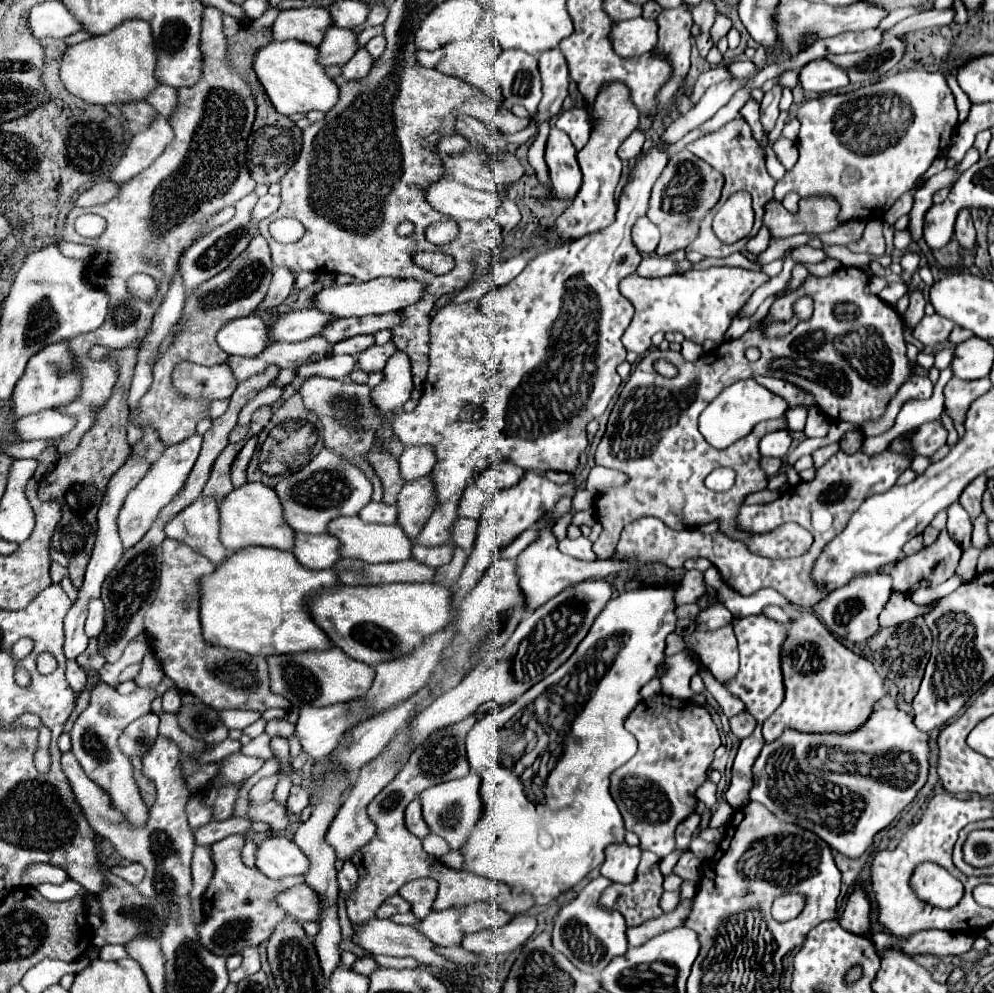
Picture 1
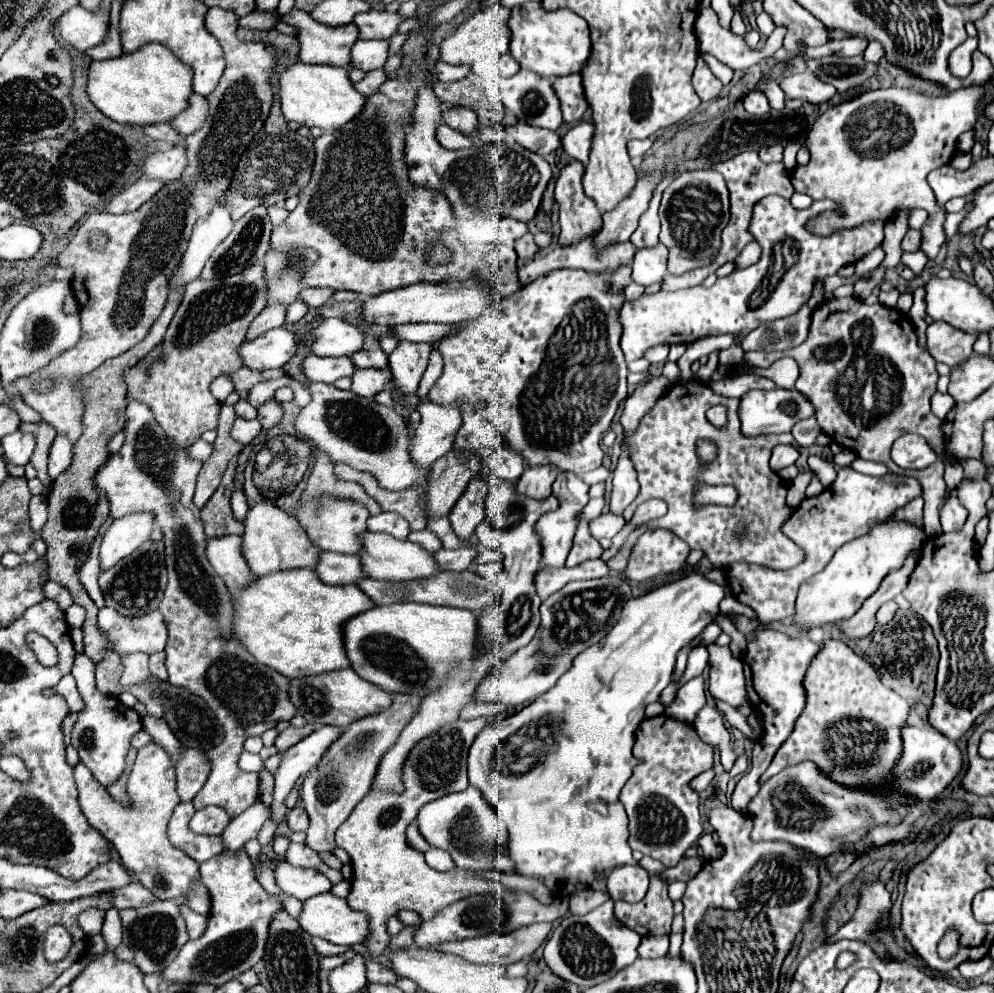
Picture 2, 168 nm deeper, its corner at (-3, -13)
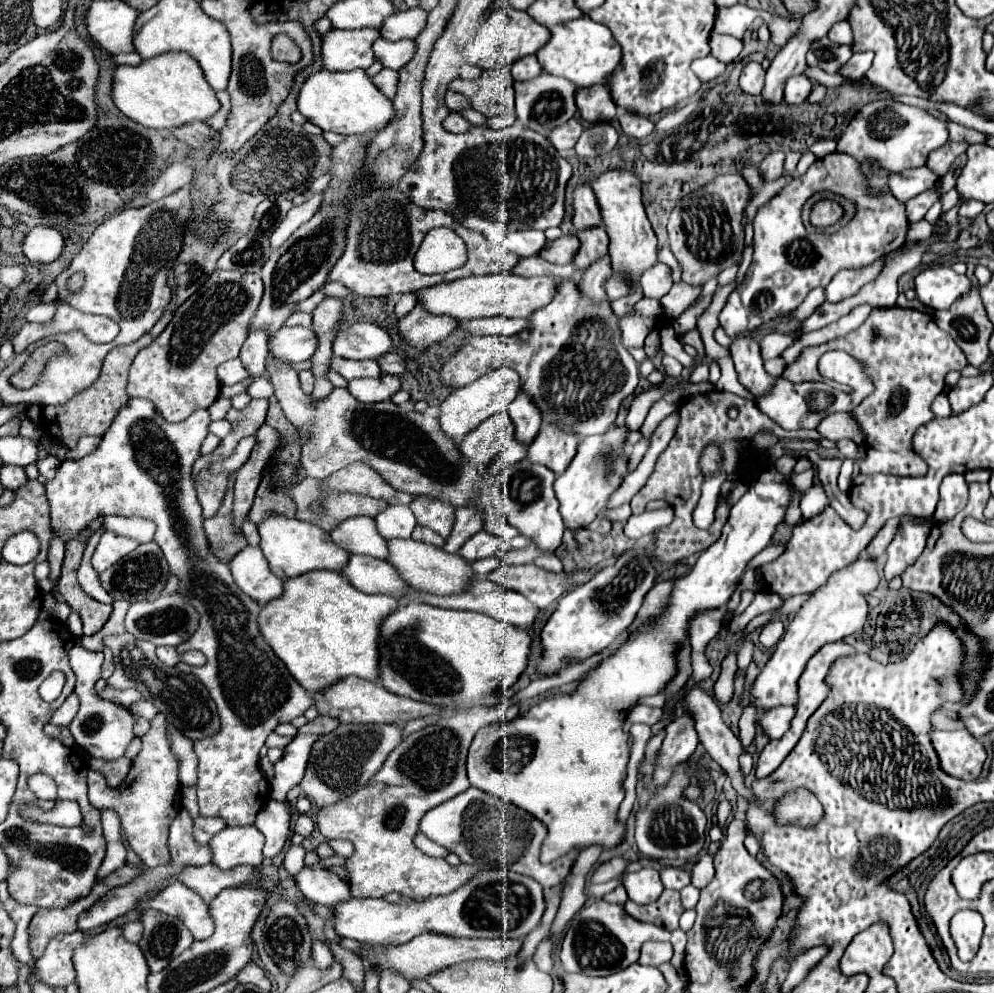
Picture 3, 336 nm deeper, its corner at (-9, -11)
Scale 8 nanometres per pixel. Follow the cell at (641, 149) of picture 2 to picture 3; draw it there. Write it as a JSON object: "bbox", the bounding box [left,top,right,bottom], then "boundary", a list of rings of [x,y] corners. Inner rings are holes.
{"bbox":[618,112,654,138],"boundary":[[[622,112],[620,116],[618,116],[618,120],[620,120],[620,126],[622,126],[622,132],[626,134],[626,136],[634,136],[634,138],[646,138],[646,136],[650,136],[652,134],[652,130],[654,130],[654,122],[650,120],[650,118],[644,118],[644,116],[640,116],[640,114],[632,114],[632,112]]]}

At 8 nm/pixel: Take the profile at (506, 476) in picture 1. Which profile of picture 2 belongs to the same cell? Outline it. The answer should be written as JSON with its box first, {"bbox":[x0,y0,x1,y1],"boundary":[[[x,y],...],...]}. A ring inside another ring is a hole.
{"bbox":[480,446,524,482],"boundary":[[[498,446],[498,450],[484,462],[480,476],[496,478],[506,482],[516,482],[524,472],[524,460],[508,446]]]}

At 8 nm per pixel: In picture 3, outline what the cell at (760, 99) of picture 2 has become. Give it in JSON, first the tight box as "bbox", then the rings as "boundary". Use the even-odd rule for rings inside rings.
{"bbox":[740,62,766,96],"boundary":[[[758,62],[744,64],[742,74],[740,74],[742,90],[748,92],[748,94],[754,94],[754,96],[760,96],[762,94],[762,84],[764,84],[764,74],[766,74],[766,70]]]}

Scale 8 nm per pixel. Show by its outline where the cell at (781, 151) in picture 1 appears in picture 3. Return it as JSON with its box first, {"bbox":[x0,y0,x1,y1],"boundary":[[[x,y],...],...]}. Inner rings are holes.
{"bbox":[810,140,836,158],"boundary":[[[820,140],[820,142],[816,142],[810,150],[812,150],[818,158],[824,158],[826,154],[836,152],[836,142],[834,142],[834,140]]]}

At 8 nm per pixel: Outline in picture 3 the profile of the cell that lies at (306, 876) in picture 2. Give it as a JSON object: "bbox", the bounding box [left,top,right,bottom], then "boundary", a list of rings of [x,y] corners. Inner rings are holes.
{"bbox":[296,868,352,906],"boundary":[[[304,868],[298,876],[296,882],[302,890],[302,894],[316,904],[324,904],[324,906],[334,906],[340,902],[346,902],[352,898],[350,894],[350,886],[340,880],[334,872],[330,870],[312,870],[312,868]]]}

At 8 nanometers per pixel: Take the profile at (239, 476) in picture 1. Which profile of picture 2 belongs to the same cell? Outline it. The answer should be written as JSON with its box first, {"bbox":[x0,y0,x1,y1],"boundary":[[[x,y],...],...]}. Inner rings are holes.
{"bbox":[232,488,248,520],"boundary":[[[236,488],[234,494],[232,494],[232,510],[234,510],[234,516],[238,520],[244,520],[246,512],[248,512],[248,502],[246,502],[246,496],[244,496],[242,488]]]}

